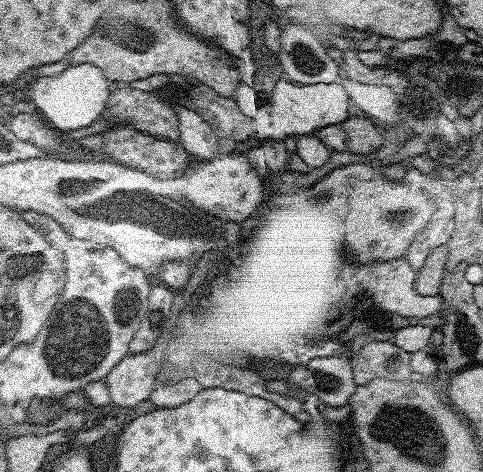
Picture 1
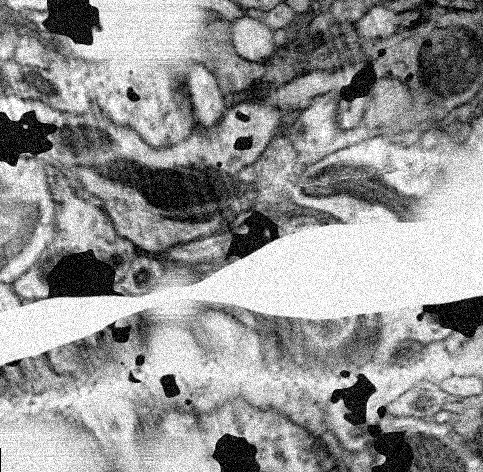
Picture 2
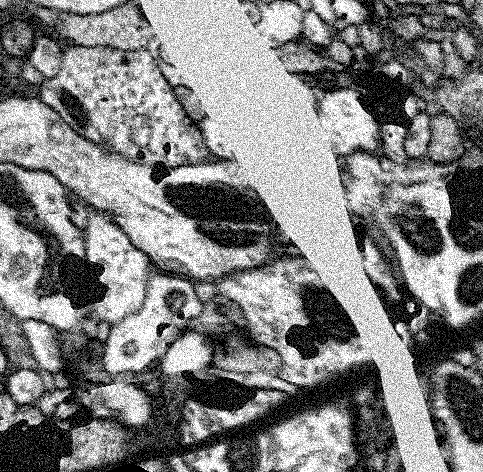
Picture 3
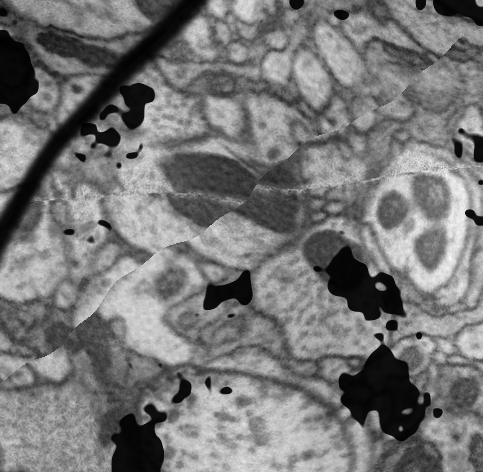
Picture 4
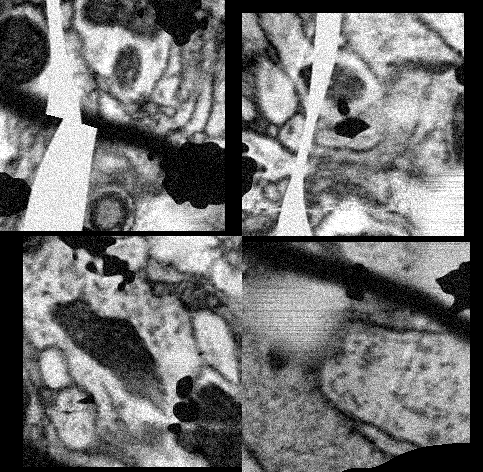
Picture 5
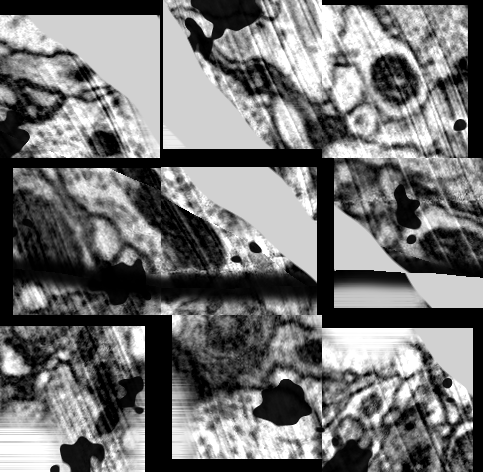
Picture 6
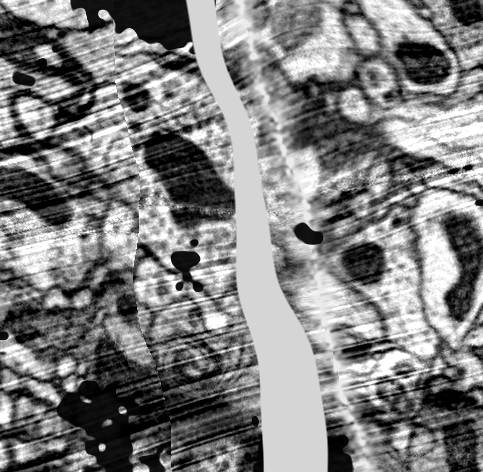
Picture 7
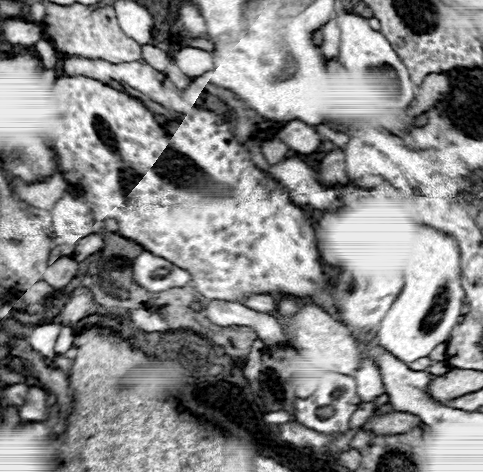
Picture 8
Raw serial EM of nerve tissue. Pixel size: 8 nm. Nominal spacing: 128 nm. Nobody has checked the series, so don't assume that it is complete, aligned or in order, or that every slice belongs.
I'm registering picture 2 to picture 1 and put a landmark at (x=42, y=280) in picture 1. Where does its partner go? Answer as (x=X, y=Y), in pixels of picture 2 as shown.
(x=30, y=225)

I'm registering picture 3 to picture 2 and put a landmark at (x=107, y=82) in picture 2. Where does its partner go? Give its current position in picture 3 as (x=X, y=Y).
(x=115, y=104)

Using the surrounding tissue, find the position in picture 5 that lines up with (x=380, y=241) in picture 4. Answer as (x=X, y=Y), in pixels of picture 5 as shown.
(x=77, y=33)

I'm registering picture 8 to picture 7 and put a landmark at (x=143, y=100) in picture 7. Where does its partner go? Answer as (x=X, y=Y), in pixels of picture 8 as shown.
(x=105, y=131)

